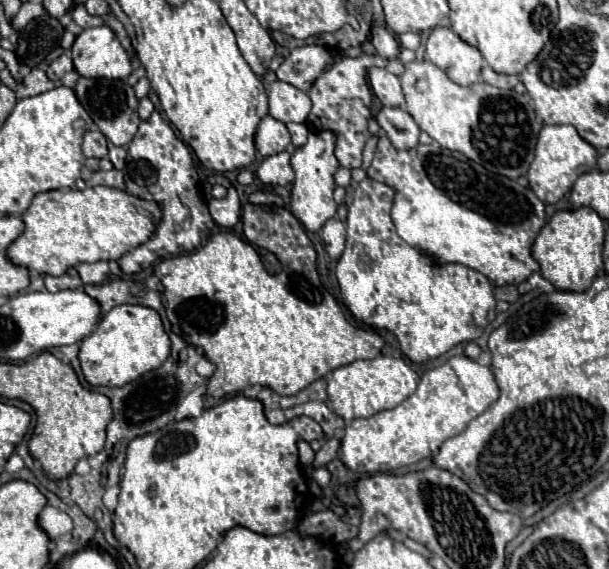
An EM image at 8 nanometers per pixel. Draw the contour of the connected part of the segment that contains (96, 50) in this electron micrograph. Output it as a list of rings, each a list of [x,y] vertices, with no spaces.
[[[108,26],[86,28],[70,50],[80,76],[120,80],[132,72],[132,62]]]

